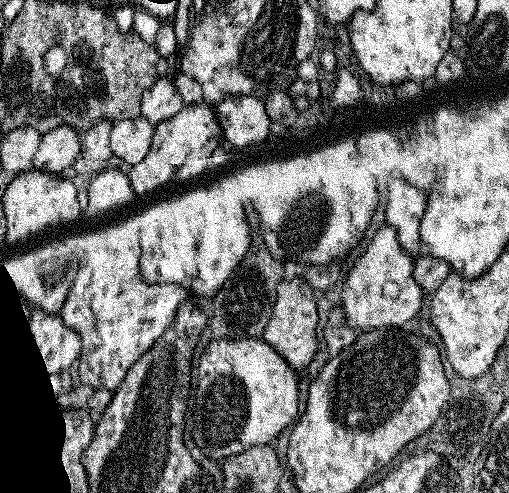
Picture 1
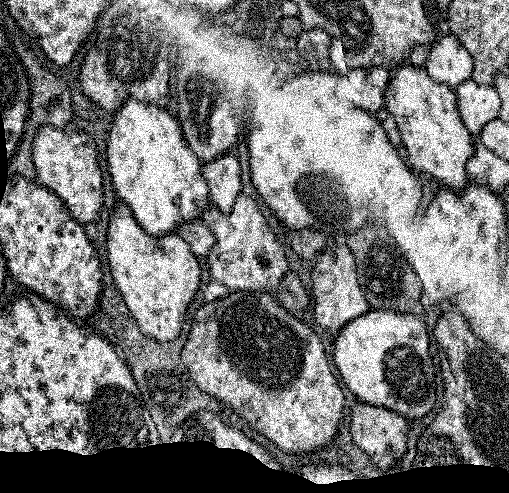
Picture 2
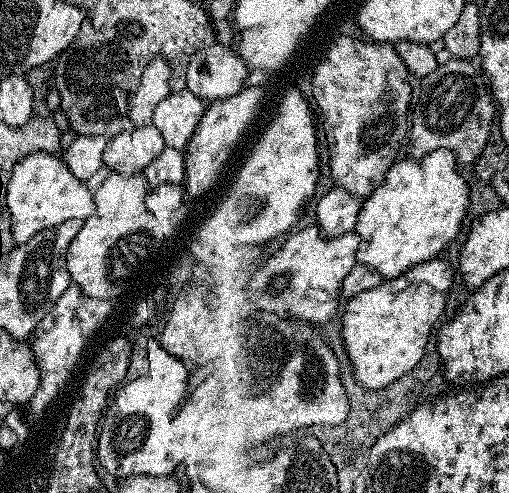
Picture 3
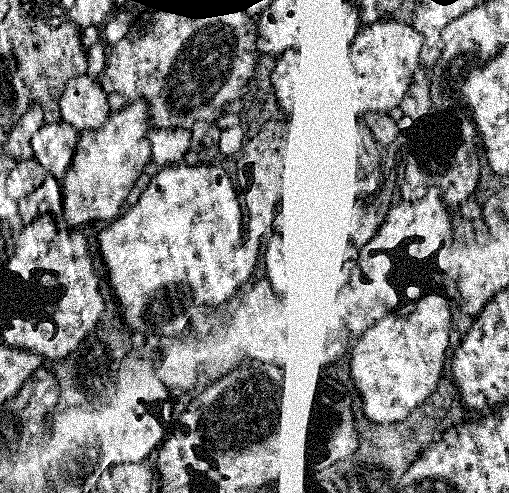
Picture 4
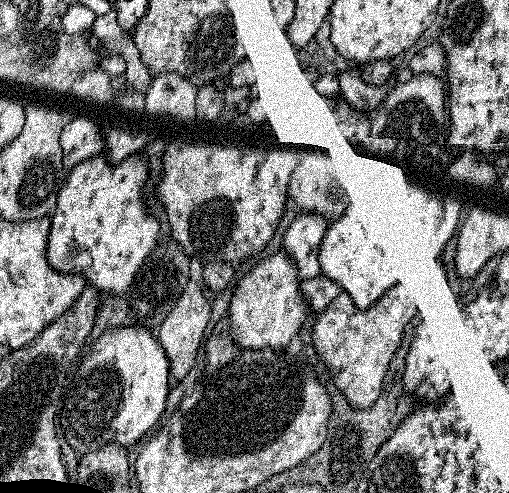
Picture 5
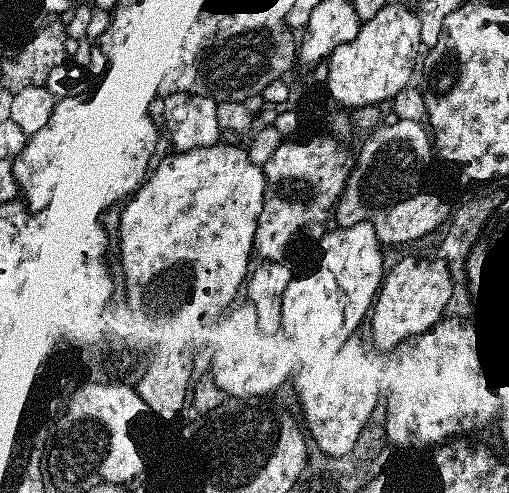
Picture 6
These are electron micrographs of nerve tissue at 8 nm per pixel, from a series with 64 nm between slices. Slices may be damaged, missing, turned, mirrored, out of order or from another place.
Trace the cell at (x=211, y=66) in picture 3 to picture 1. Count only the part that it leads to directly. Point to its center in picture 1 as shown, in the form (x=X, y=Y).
(x=164, y=102)

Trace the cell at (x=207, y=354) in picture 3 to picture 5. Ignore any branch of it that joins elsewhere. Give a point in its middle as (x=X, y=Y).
(x=182, y=332)

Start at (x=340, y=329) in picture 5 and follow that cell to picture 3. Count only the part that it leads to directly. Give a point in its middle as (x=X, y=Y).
(x=388, y=327)

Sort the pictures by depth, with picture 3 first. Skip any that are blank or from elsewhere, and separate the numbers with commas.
3, 4, 2, 1, 6, 5

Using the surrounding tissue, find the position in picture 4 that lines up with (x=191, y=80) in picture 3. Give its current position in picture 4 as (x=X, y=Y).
(x=68, y=107)

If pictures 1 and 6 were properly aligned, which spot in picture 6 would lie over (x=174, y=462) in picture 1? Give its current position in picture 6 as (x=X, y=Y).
(x=32, y=485)

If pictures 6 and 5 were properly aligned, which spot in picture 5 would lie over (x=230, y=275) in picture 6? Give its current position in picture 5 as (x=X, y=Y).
(x=270, y=214)

